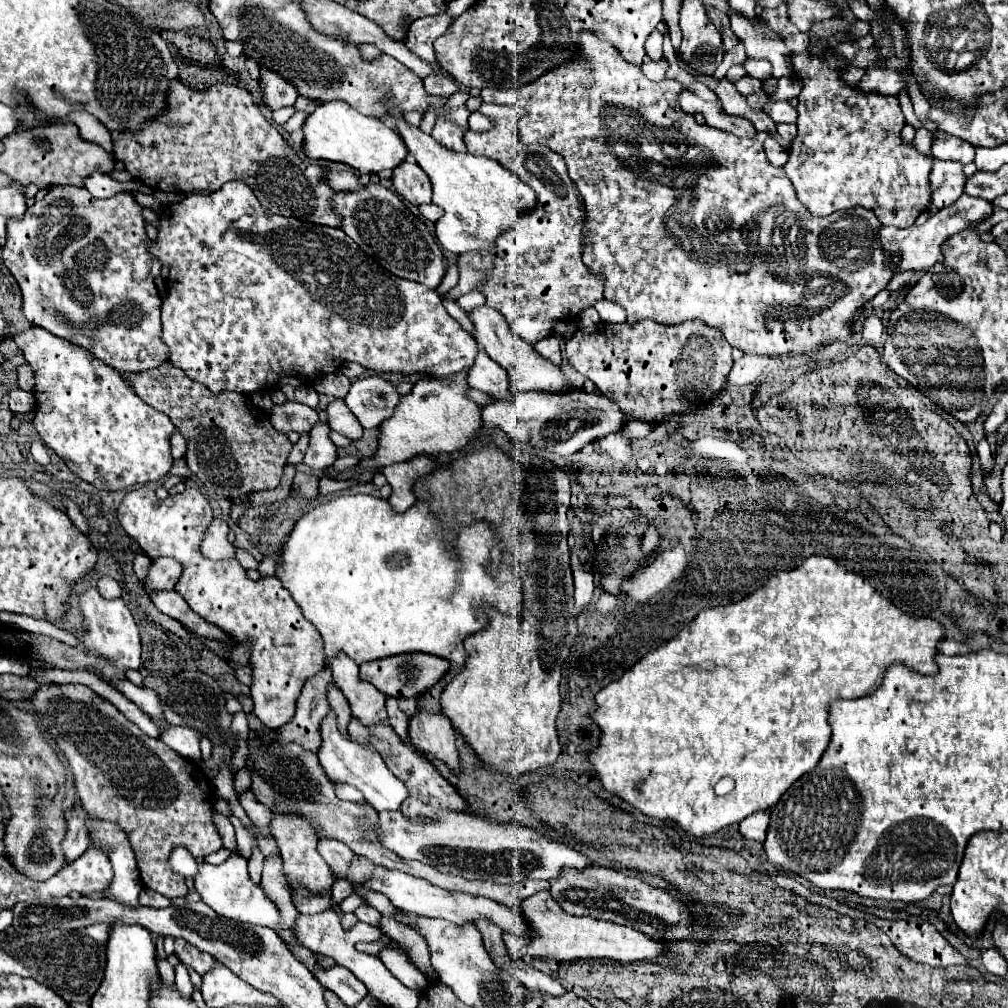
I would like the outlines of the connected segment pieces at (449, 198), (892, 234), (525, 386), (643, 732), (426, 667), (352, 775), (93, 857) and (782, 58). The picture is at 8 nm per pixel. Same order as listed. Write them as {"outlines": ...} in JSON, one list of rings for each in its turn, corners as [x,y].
{"outlines":[[[[393,108],[389,116],[395,120],[395,126],[409,152],[415,156],[417,164],[429,176],[433,186],[433,204],[445,210],[445,214],[435,222],[435,234],[441,246],[457,255],[493,252],[497,236],[503,230],[511,228],[521,212],[533,208],[533,190],[525,186],[521,178],[517,178],[513,172],[505,170],[491,158],[445,148],[431,134],[425,134],[419,126],[407,124],[397,108]]],[[[963,194],[953,206],[935,210],[933,216],[923,224],[923,226],[909,226],[909,228],[889,228],[889,226],[881,226],[881,244],[889,250],[889,252],[901,252],[903,260],[899,262],[897,274],[903,270],[915,270],[915,272],[929,272],[933,270],[935,264],[943,264],[943,244],[947,238],[951,238],[953,234],[961,232],[965,226],[969,226],[969,222],[977,222],[977,218],[985,218],[985,214],[993,210],[993,206],[989,202],[985,202],[983,198],[971,198],[967,194]]],[[[483,304],[477,306],[473,310],[467,312],[469,320],[475,326],[475,340],[479,342],[479,346],[489,354],[489,358],[493,358],[497,364],[501,364],[507,372],[509,372],[509,390],[511,394],[519,394],[519,392],[529,392],[531,388],[535,390],[547,390],[547,392],[561,392],[565,390],[565,386],[569,384],[569,380],[561,374],[561,370],[547,362],[545,358],[541,358],[531,344],[527,344],[525,340],[517,338],[517,334],[513,334],[509,330],[509,324],[505,322],[505,316],[501,316],[501,312],[497,312],[495,308]]],[[[811,556],[799,568],[771,576],[767,584],[757,588],[753,594],[745,596],[741,602],[699,612],[697,618],[677,634],[677,638],[649,652],[619,680],[599,690],[595,694],[595,702],[599,704],[599,708],[591,716],[603,730],[603,738],[597,750],[589,756],[589,760],[595,766],[603,786],[611,794],[617,794],[619,798],[629,802],[633,808],[641,810],[643,814],[661,820],[665,818],[675,820],[683,830],[687,830],[693,836],[715,834],[717,830],[733,822],[741,822],[749,814],[771,808],[789,790],[793,782],[797,782],[805,772],[815,768],[815,764],[819,762],[831,740],[831,726],[829,726],[831,700],[861,698],[865,694],[873,694],[873,690],[881,686],[883,674],[893,660],[901,660],[905,666],[913,668],[919,674],[937,674],[939,666],[935,662],[935,656],[937,656],[937,646],[943,638],[945,638],[945,628],[937,620],[917,618],[897,608],[891,600],[881,596],[869,582],[865,582],[859,574],[845,570],[841,564],[833,562],[833,558]]],[[[403,654],[403,656],[391,656],[391,658],[361,664],[361,678],[371,682],[377,690],[381,690],[387,696],[411,698],[411,696],[423,694],[433,684],[437,684],[441,676],[447,672],[447,668],[449,668],[449,662],[445,662],[443,658],[433,658],[427,654],[407,654],[407,656]]],[[[329,708],[327,716],[321,720],[319,732],[321,732],[321,748],[319,748],[317,756],[331,782],[355,786],[357,790],[363,792],[367,804],[371,808],[375,808],[377,812],[401,808],[401,804],[409,798],[405,784],[393,776],[393,772],[385,766],[383,758],[377,754],[377,750],[373,746],[369,746],[367,742],[357,742],[349,734],[339,732],[337,716],[335,716],[333,708]]],[[[87,848],[73,866],[65,866],[59,874],[45,880],[43,888],[47,888],[47,900],[55,900],[67,896],[71,890],[81,894],[105,890],[105,886],[109,886],[109,878],[113,878],[113,870],[105,854],[97,854],[97,850]]],[[[731,10],[731,30],[745,42],[748,57],[767,58],[773,64],[773,78],[783,78],[793,72],[793,66],[789,66],[791,52],[787,50],[779,34],[771,32],[761,22],[751,24],[749,20],[745,20],[733,10]]]]}

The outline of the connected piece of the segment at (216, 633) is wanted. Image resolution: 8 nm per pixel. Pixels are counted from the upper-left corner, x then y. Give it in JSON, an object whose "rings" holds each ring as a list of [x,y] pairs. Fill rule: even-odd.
{"rings":[[[161,592],[161,594],[149,594],[149,598],[153,596],[153,604],[167,616],[175,618],[177,622],[181,622],[183,626],[187,626],[189,630],[193,630],[199,636],[205,638],[223,638],[229,640],[227,634],[223,634],[217,626],[213,624],[205,624],[203,618],[199,618],[189,606],[187,602],[177,594],[177,592]]]}

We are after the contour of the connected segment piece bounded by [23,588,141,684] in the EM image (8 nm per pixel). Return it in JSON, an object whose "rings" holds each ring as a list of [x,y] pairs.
{"rings":[[[87,588],[83,594],[79,594],[79,608],[83,616],[83,632],[75,632],[79,644],[83,650],[73,648],[61,640],[55,640],[51,636],[43,634],[31,634],[31,642],[25,642],[23,648],[27,648],[29,654],[37,654],[39,660],[49,662],[61,670],[91,670],[107,684],[115,684],[117,680],[125,680],[127,670],[139,670],[141,668],[141,636],[139,628],[131,616],[131,610],[125,606],[121,598],[107,600],[99,594],[97,588]]]}

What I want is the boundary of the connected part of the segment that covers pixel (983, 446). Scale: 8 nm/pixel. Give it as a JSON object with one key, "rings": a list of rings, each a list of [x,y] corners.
{"rings":[[[983,438],[983,440],[979,440],[979,444],[977,444],[977,454],[979,454],[979,458],[981,458],[981,462],[983,462],[983,470],[985,470],[985,476],[989,476],[989,472],[993,470],[993,456],[991,456],[991,448],[989,448],[989,442]]]}

